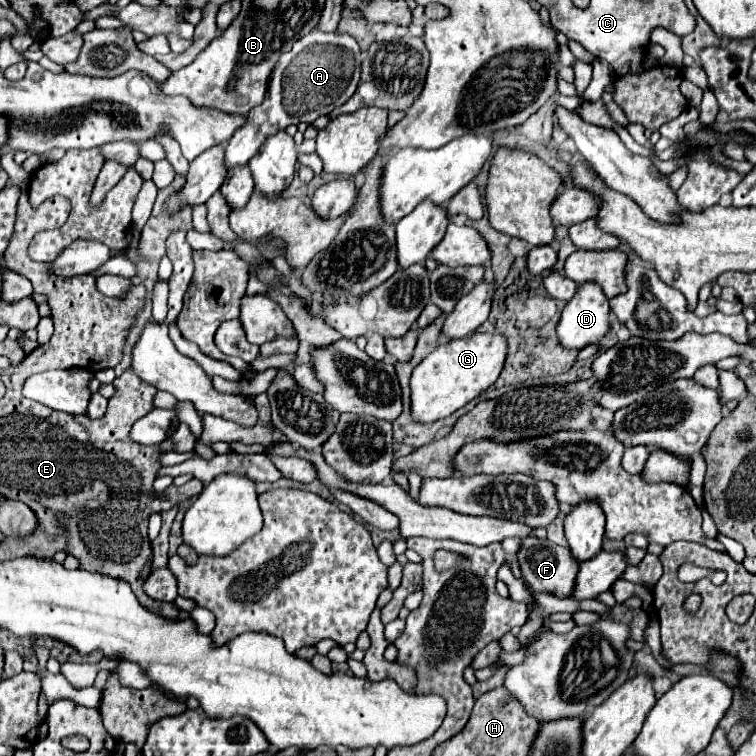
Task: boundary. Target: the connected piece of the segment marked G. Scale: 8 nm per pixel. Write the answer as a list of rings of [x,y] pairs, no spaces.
[[[472,333],[438,345],[422,359],[410,377],[410,415],[418,423],[432,423],[450,417],[468,401],[486,391],[500,375],[506,359],[506,339],[498,333]]]

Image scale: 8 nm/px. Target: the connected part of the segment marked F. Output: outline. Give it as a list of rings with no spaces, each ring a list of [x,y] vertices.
[[[528,535],[526,539],[522,539],[522,545],[516,553],[516,559],[518,559],[520,571],[522,571],[522,579],[532,591],[548,591],[556,597],[568,597],[572,593],[578,563],[570,557],[568,547],[556,545],[548,539],[538,539],[534,535]]]

